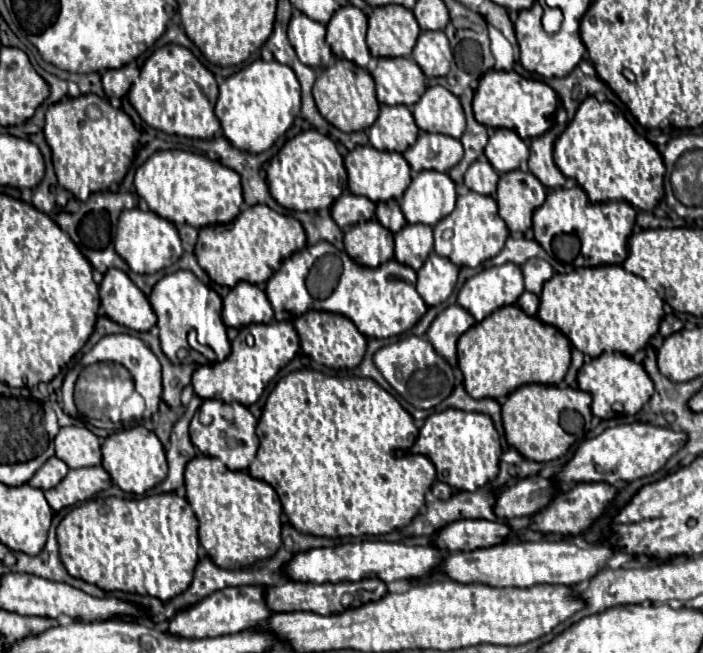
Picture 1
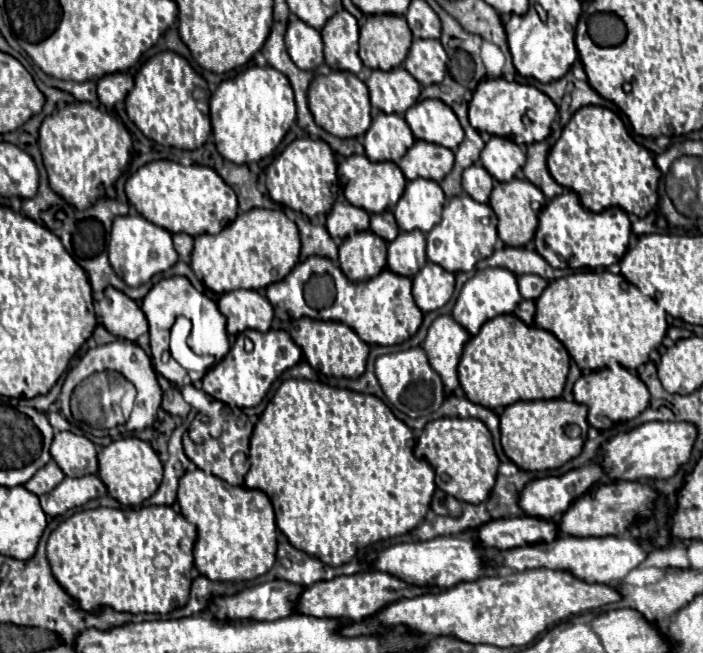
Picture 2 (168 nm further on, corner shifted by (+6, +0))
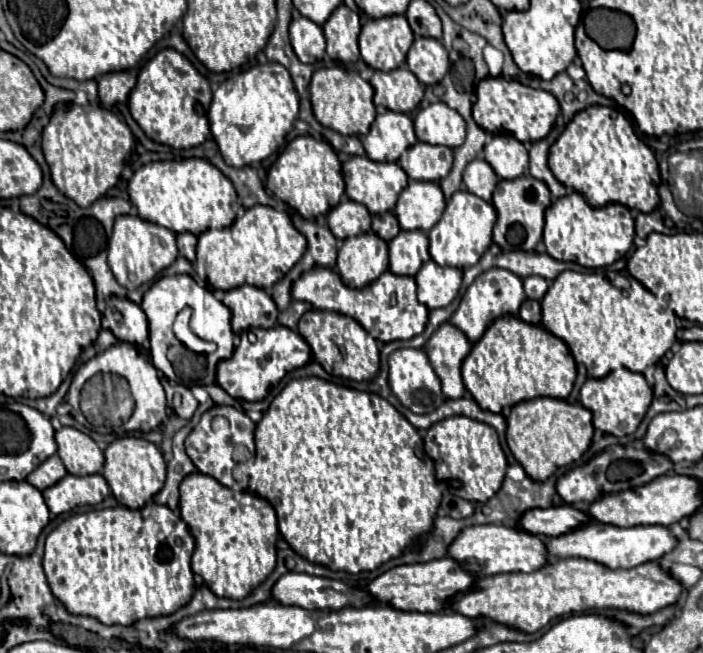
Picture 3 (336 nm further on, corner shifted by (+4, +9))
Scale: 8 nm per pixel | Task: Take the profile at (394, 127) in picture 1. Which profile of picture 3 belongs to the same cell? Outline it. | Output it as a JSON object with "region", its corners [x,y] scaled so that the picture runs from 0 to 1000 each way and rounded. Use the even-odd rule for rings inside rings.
{"region":[[[546,170],[535,176],[518,210],[521,237],[532,247],[566,247],[566,240],[592,219],[586,182],[578,173]]]}

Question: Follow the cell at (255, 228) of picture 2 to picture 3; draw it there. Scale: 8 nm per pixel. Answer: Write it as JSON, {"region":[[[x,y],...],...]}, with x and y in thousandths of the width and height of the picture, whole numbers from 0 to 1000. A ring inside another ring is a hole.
{"region":[[[361,314],[347,323],[327,348],[296,351],[282,363],[279,394],[287,394],[293,406],[293,421],[302,440],[324,446],[344,433],[361,440],[387,440],[401,427],[418,403],[432,391],[435,366],[415,345],[415,335],[407,323],[393,323],[381,314]]]}

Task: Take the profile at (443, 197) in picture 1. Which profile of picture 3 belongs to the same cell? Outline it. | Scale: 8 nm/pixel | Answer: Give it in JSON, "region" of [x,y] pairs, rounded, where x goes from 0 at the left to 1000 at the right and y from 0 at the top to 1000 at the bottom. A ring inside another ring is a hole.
{"region":[[[583,274],[566,302],[560,326],[572,351],[597,351],[609,357],[612,348],[617,348],[617,342],[629,332],[632,317],[634,305],[623,280]]]}

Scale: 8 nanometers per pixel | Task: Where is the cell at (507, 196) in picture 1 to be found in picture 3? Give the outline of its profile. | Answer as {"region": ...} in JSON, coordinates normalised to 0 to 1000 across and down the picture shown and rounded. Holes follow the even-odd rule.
{"region":[[[740,268],[734,274],[714,274],[700,302],[700,314],[706,317],[708,338],[703,348],[703,369],[714,378],[714,384],[760,384],[765,369],[771,366],[774,348],[774,323],[785,311],[782,292],[777,280],[760,274],[757,268]]]}

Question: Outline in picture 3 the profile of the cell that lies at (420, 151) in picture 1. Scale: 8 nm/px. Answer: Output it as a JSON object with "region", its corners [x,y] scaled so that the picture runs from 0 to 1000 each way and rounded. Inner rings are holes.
{"region":[[[595,216],[580,228],[578,240],[572,240],[566,250],[583,274],[623,280],[640,265],[643,228],[632,222],[612,222]]]}

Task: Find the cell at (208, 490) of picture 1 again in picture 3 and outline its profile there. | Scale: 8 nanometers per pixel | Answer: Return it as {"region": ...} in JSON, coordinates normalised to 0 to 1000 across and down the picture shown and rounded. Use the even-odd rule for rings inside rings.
{"region":[[[276,721],[256,740],[256,789],[279,825],[273,874],[282,877],[310,914],[347,917],[387,877],[398,816],[390,776],[376,761],[324,749],[304,730]]]}

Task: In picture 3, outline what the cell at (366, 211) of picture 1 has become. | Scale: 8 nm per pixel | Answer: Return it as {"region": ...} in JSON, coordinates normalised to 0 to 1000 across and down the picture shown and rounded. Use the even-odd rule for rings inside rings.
{"region":[[[489,302],[478,317],[469,320],[467,348],[478,366],[512,360],[515,354],[526,354],[526,323],[518,314]]]}

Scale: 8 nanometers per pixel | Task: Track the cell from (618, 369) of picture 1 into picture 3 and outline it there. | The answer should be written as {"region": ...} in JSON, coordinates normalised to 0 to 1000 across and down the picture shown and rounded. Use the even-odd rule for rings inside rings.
{"region":[[[888,562],[873,565],[856,580],[836,577],[825,596],[825,617],[842,629],[842,648],[848,657],[859,663],[871,663],[876,669],[896,666],[910,651],[927,614],[927,593],[919,587],[913,571],[899,571]]]}

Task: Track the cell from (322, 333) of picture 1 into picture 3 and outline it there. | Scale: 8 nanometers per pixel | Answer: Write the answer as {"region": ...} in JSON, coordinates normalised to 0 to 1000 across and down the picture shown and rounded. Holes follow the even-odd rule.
{"region":[[[441,473],[424,492],[424,510],[438,522],[444,534],[447,553],[452,553],[467,571],[492,577],[501,583],[523,583],[532,580],[541,559],[538,522],[523,513],[523,507],[492,482],[478,482],[469,476]]]}

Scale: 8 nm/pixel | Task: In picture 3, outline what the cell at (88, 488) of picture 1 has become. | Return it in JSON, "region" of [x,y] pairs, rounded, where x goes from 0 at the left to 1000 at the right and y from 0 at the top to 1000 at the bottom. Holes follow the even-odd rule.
{"region":[[[139,724],[134,727],[94,727],[80,743],[60,752],[68,779],[77,789],[85,789],[91,783],[100,783],[111,773],[137,773],[142,770],[154,755],[156,746],[151,734]]]}

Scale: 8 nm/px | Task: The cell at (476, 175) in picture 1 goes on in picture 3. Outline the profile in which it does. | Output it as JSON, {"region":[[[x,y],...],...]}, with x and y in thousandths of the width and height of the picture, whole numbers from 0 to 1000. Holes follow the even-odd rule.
{"region":[[[674,243],[663,253],[660,283],[669,296],[697,308],[706,280],[708,280],[708,268],[703,265],[703,259],[688,243]]]}

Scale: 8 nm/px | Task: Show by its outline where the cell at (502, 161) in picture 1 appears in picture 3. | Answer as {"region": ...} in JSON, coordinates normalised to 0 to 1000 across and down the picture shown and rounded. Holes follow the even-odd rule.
{"region":[[[706,207],[688,225],[691,247],[711,274],[731,274],[751,259],[751,231],[731,207]]]}

